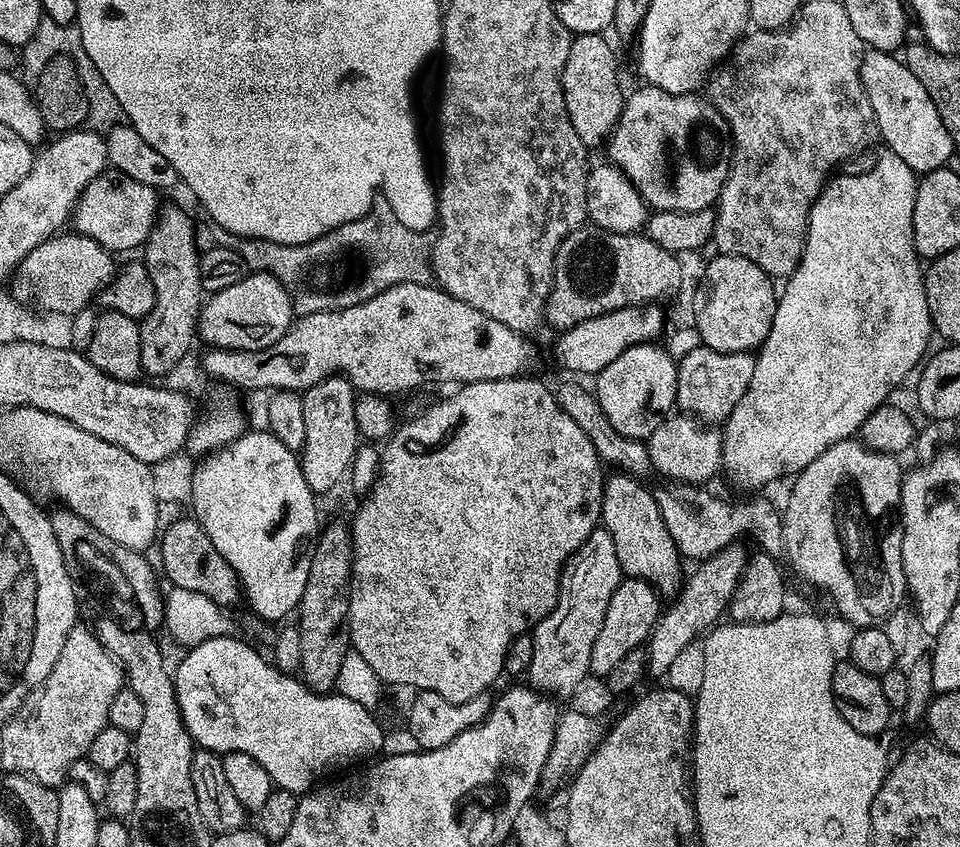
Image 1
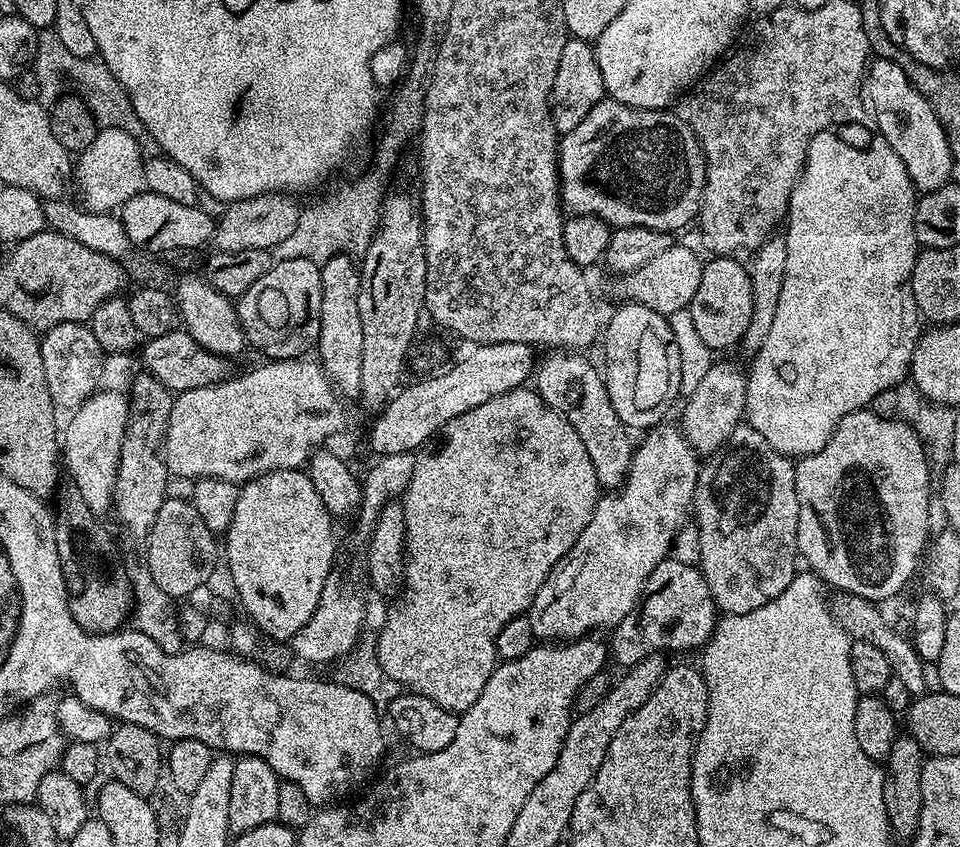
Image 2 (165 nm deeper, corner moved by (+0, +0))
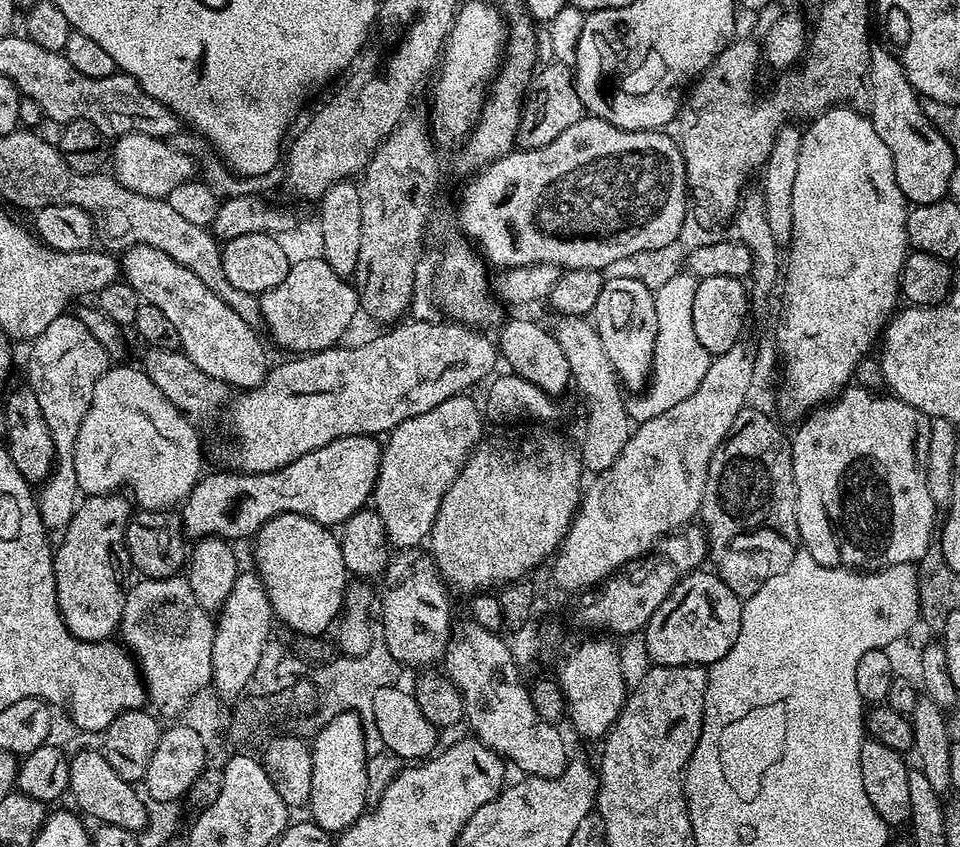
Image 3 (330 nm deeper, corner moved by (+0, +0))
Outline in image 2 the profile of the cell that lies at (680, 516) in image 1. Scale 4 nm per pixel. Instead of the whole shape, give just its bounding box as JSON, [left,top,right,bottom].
[830,591,929,698]

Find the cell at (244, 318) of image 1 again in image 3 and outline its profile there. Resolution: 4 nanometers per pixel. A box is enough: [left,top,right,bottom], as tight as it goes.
[259,258,361,354]

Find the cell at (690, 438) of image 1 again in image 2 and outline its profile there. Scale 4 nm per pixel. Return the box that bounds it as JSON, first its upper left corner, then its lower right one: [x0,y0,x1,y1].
[678,362,747,453]

